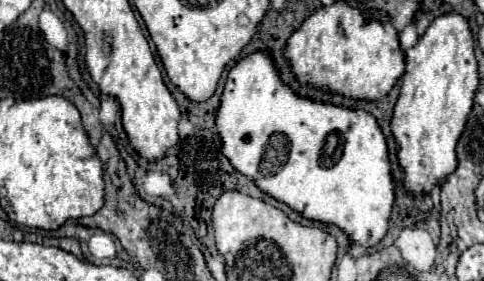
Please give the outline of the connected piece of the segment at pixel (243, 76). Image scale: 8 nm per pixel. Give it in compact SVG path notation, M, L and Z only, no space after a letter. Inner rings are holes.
M257 51L229 71L215 123L221 137L221 153L231 161L237 173L253 179L263 193L289 205L309 221L339 227L361 247L375 247L385 237L395 191L387 143L373 115L361 109L343 109L299 97L279 79L269 53Z

